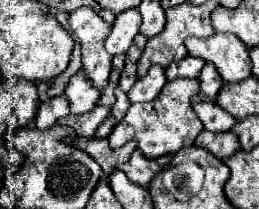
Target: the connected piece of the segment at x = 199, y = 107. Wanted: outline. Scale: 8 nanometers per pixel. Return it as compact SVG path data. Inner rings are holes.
M198 102L192 108L198 114L204 128L210 132L228 132L236 122L234 116L230 116L226 110L222 110L214 102Z

